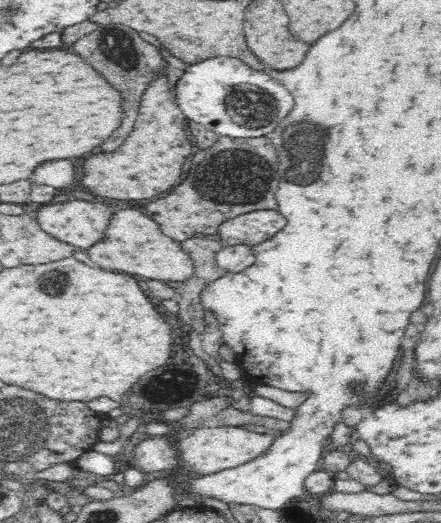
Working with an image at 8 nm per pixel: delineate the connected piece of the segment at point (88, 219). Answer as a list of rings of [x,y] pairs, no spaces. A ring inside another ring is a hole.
[[[75,199],[52,205],[44,204],[39,207],[34,216],[44,232],[52,235],[59,241],[65,242],[67,245],[86,250],[95,242],[98,242],[98,240],[102,240],[113,212],[114,210],[110,206],[108,207],[108,204]]]

